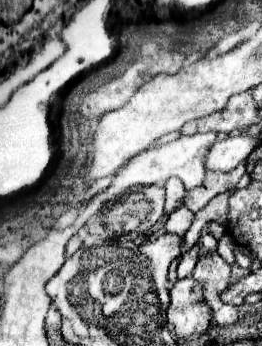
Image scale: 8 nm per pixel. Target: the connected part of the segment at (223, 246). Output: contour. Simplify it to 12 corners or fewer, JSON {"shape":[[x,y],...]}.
{"shape":[[226,235],[218,241],[218,255],[226,263],[236,265],[232,243]]}

